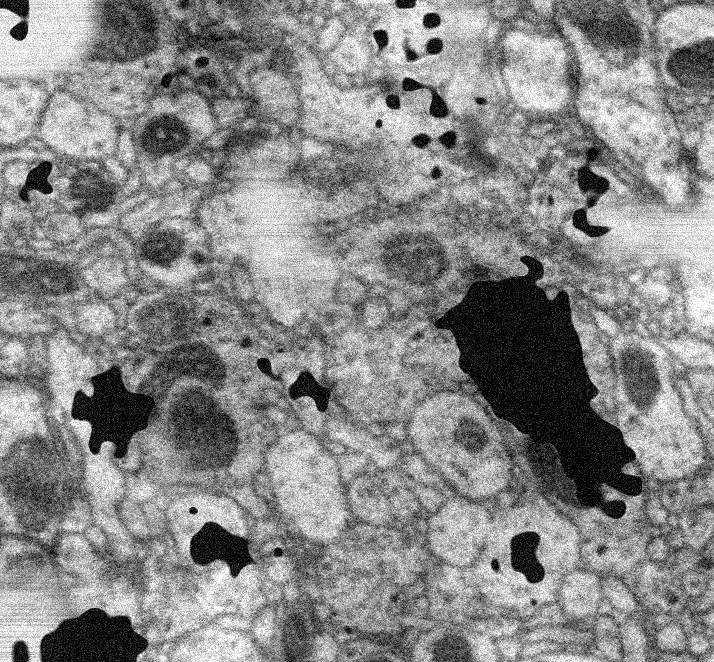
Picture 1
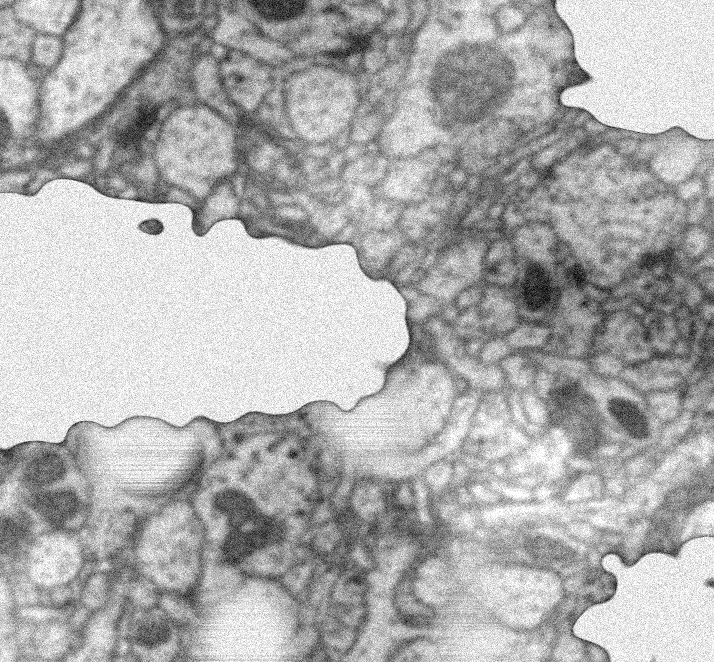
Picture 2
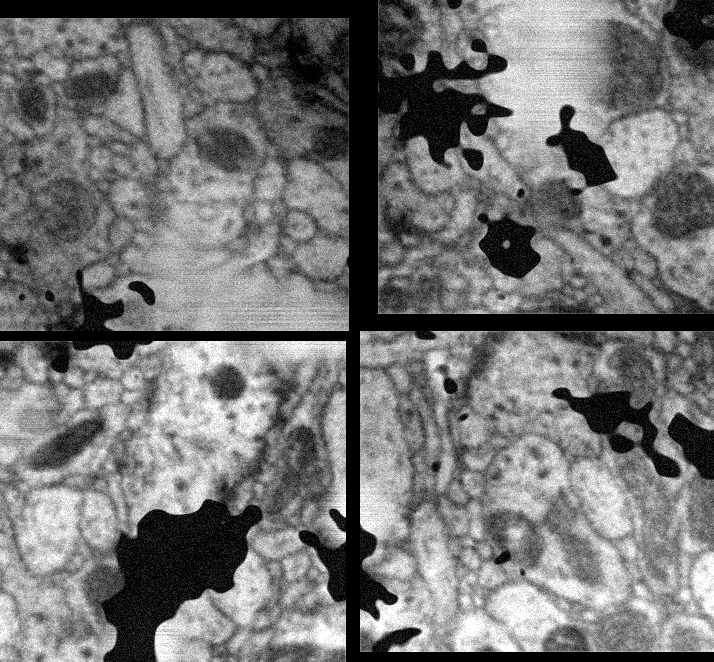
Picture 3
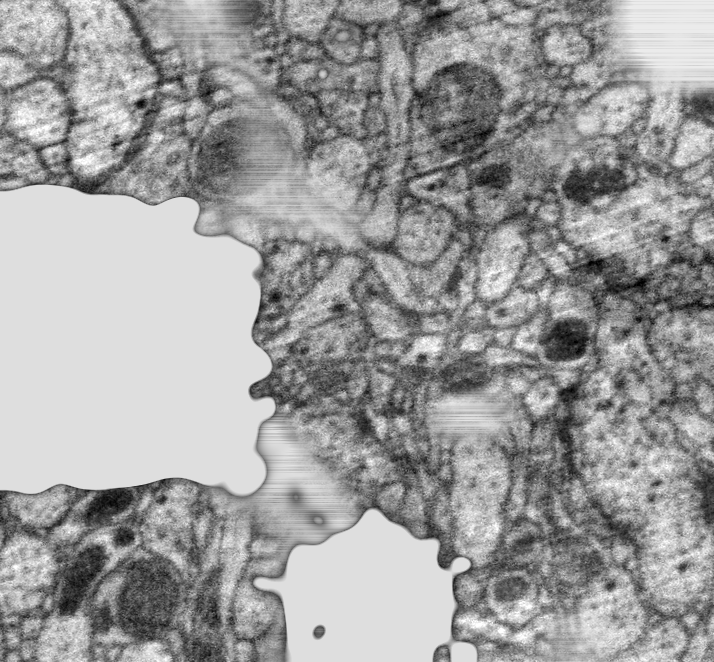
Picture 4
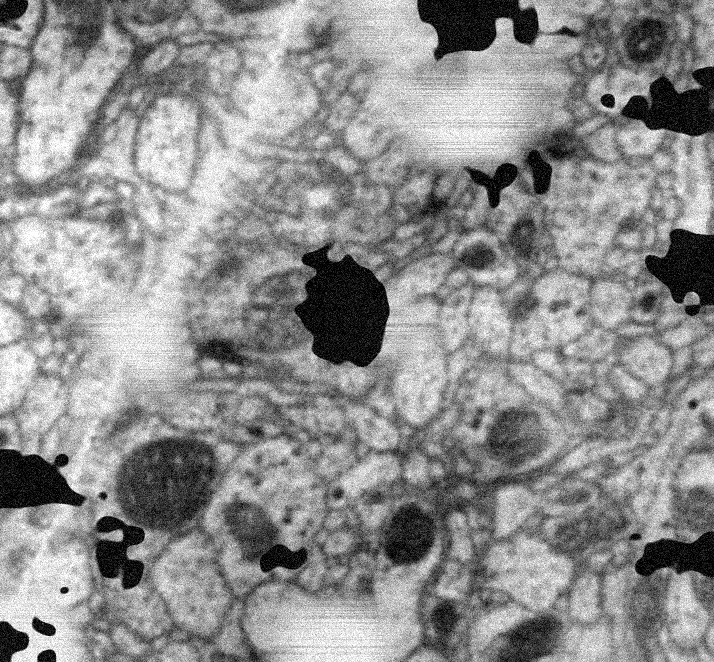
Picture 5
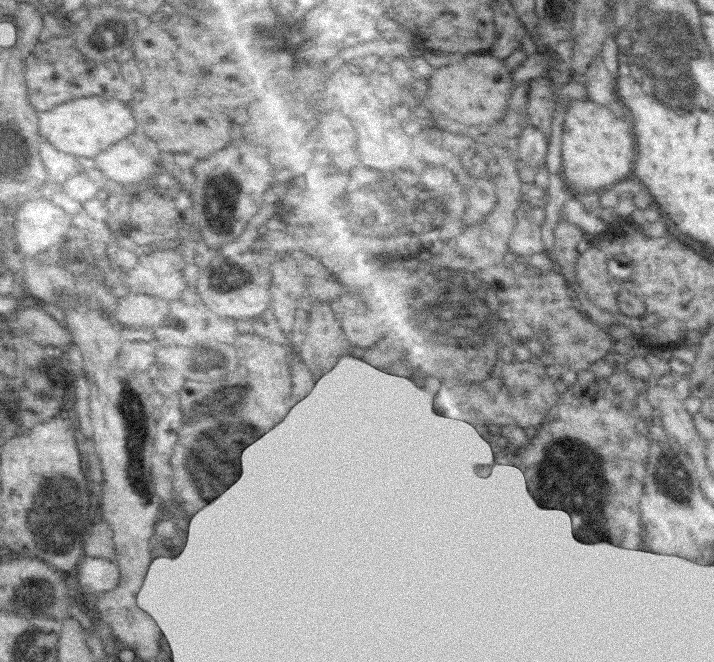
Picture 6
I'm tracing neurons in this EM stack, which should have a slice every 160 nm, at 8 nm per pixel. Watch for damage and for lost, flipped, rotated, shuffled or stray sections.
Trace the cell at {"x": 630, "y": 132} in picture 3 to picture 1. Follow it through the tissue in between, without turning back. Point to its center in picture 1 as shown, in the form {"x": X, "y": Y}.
{"x": 535, "y": 67}

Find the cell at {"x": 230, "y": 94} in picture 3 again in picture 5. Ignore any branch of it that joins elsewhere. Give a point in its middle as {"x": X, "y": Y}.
{"x": 618, "y": 93}

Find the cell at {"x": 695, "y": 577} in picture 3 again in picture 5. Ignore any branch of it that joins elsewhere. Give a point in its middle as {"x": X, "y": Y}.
{"x": 63, "y": 578}

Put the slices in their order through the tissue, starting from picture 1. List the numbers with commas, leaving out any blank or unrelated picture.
1, 6, 5, 2, 4, 3

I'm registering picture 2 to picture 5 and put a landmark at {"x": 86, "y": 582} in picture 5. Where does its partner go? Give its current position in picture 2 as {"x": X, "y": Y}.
{"x": 72, "y": 553}

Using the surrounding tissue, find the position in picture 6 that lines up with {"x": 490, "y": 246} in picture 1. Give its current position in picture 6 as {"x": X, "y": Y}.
{"x": 534, "y": 304}

